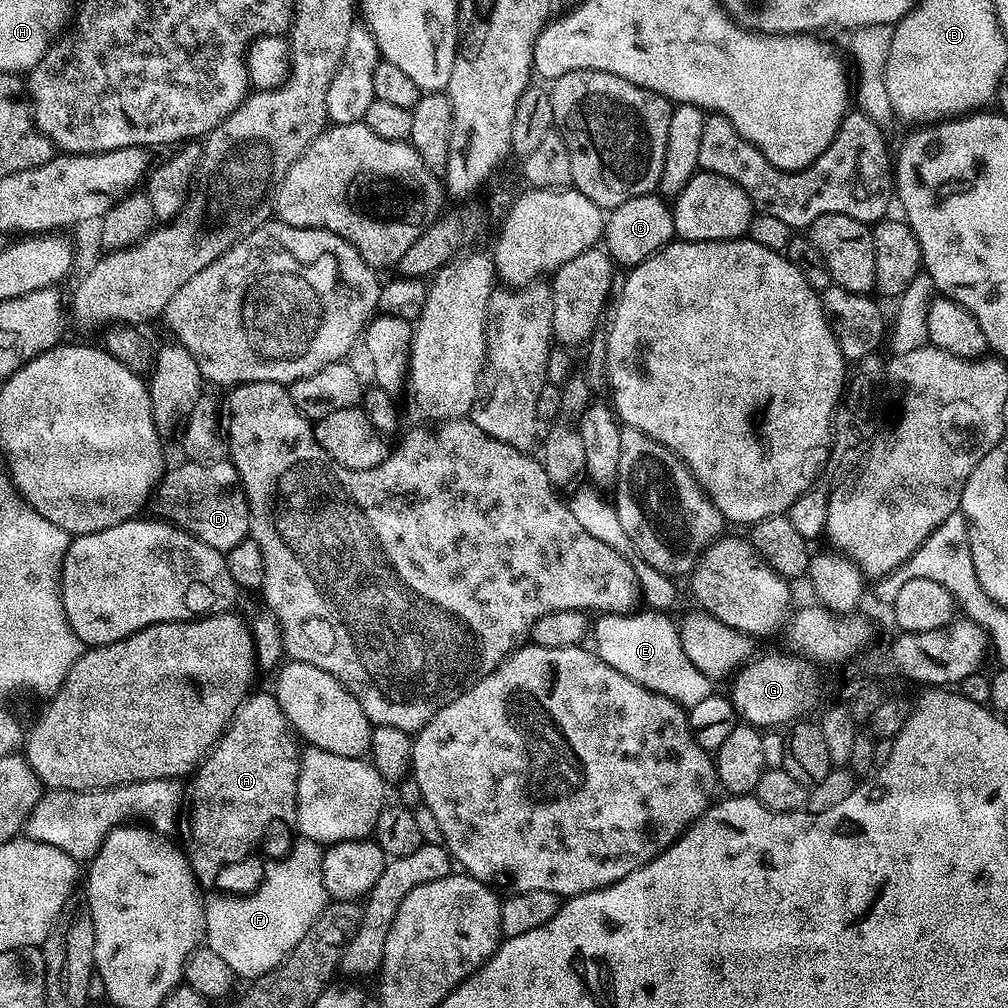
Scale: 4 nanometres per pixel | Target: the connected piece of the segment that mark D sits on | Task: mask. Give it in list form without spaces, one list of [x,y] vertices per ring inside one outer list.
[[[227,459],[217,464],[183,463],[177,468],[169,467],[160,477],[154,493],[155,515],[221,554],[228,553],[234,546],[249,539],[248,499],[234,465]]]

